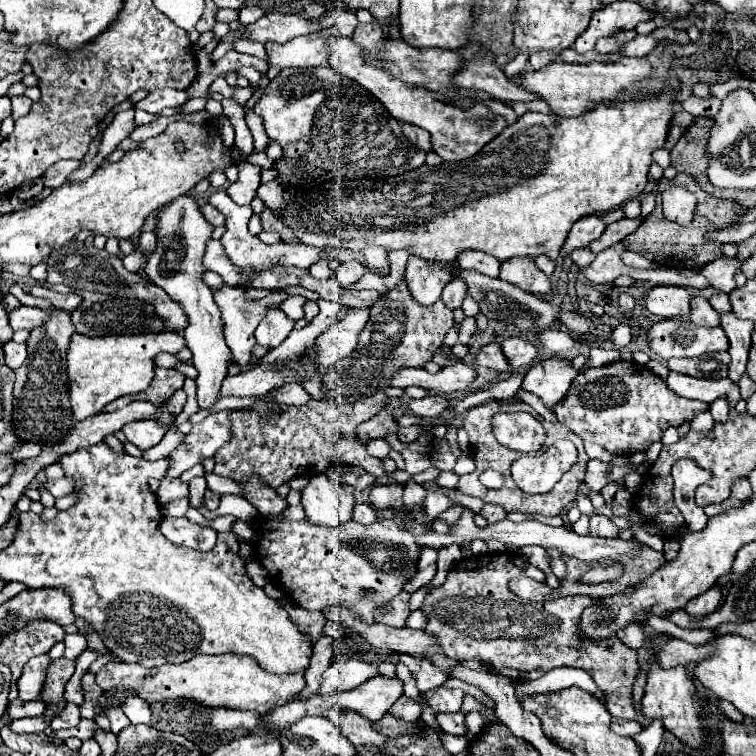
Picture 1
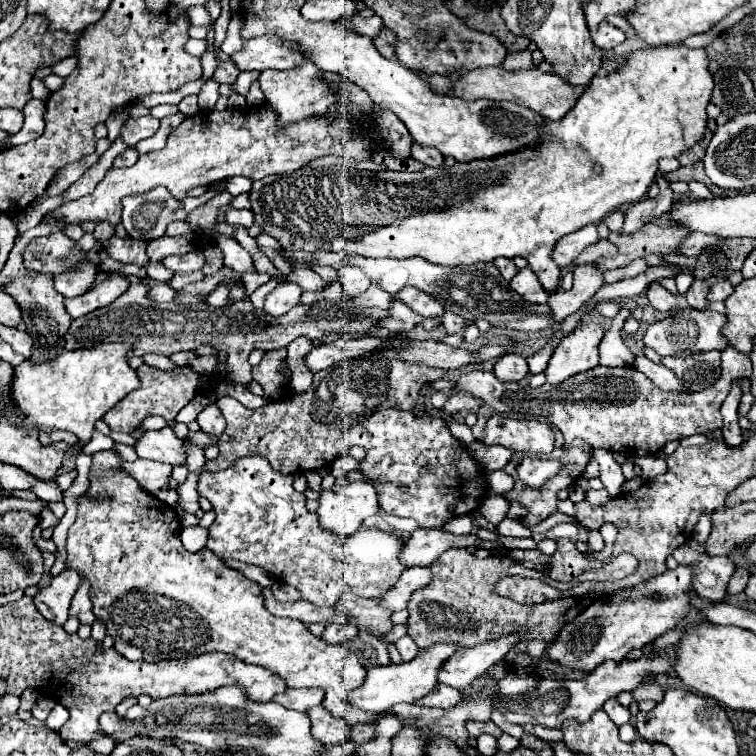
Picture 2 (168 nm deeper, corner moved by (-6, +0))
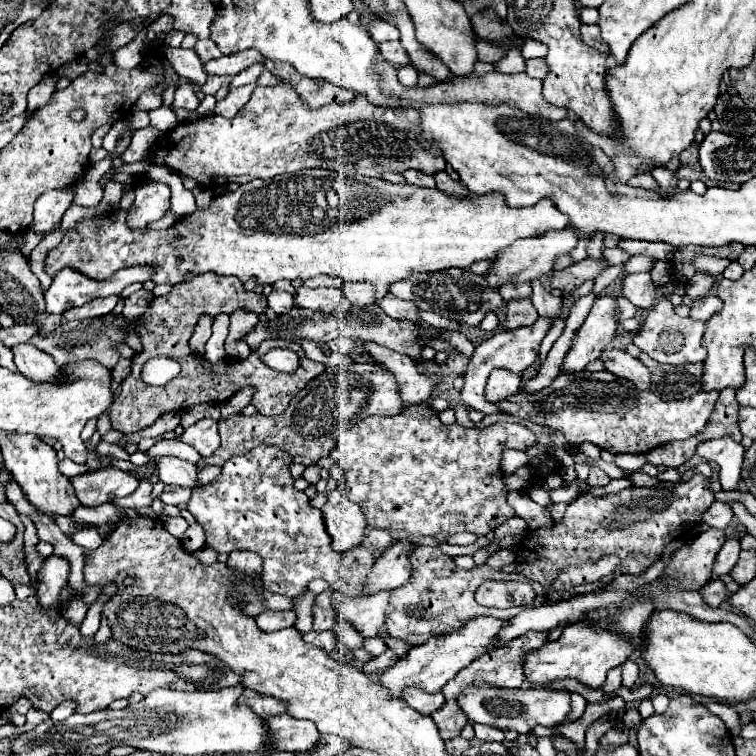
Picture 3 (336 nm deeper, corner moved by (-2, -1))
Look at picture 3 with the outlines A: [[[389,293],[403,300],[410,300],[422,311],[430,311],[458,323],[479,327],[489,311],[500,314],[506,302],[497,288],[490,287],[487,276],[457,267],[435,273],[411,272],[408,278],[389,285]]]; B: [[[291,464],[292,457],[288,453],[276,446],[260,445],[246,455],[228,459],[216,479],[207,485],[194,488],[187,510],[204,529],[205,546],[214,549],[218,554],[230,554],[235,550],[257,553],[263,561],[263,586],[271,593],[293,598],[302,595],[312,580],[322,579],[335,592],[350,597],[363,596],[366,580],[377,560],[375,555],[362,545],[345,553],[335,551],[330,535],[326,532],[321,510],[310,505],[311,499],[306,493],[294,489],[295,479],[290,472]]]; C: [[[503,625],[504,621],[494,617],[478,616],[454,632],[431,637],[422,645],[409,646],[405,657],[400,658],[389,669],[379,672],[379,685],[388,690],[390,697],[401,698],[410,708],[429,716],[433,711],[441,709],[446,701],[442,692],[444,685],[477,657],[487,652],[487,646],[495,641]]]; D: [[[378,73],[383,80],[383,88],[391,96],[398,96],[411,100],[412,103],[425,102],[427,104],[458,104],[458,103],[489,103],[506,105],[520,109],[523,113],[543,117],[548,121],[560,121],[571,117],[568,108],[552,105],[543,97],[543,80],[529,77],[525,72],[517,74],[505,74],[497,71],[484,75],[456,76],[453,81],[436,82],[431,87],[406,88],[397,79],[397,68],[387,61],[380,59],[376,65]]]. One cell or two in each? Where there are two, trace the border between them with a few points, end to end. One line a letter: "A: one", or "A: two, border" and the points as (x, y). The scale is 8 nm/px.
A: one
B: one
C: two, border (441, 691), (431, 693), (422, 688), (410, 686), (401, 692), (401, 697)
D: one

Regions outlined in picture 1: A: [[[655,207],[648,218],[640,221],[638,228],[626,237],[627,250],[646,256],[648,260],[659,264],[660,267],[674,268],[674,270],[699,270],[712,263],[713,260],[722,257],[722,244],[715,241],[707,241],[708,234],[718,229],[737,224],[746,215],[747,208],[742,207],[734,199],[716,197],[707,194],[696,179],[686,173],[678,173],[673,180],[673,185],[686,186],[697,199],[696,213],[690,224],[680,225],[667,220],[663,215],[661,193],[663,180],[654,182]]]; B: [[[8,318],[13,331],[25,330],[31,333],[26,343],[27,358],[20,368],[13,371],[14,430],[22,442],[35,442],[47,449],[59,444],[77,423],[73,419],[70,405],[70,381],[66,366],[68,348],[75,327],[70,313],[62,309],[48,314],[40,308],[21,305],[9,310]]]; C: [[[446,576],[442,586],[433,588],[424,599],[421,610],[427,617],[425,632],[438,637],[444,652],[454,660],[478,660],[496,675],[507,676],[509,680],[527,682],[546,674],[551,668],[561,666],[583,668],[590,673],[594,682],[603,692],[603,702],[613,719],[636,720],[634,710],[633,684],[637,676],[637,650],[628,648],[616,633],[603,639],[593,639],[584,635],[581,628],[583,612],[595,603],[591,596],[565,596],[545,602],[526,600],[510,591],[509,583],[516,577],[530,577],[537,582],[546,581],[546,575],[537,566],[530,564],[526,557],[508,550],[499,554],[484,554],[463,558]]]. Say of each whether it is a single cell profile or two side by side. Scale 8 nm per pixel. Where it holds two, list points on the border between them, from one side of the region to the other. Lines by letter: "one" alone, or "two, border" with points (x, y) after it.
A: one
B: two, border (49, 314), (49, 317), (42, 326), (38, 326), (30, 332)
C: one

